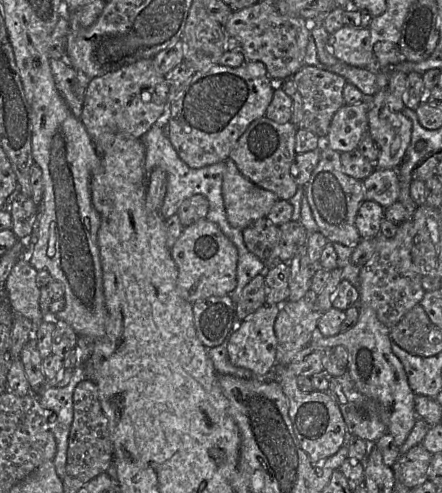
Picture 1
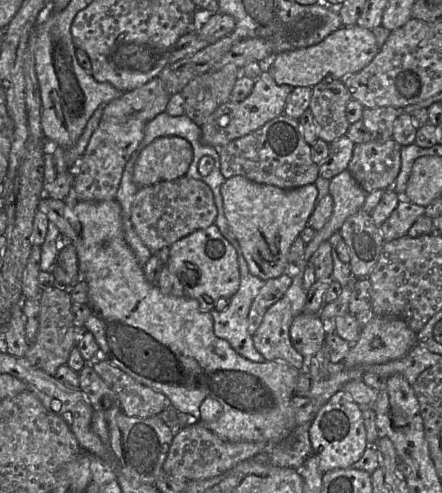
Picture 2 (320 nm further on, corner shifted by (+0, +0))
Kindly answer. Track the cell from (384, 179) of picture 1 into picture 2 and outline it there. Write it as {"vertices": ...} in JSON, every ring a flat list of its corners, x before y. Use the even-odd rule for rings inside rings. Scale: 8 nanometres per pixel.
{"vertices":[[401,198,390,217,380,226,385,242,407,235,414,222,426,212,425,207]]}

